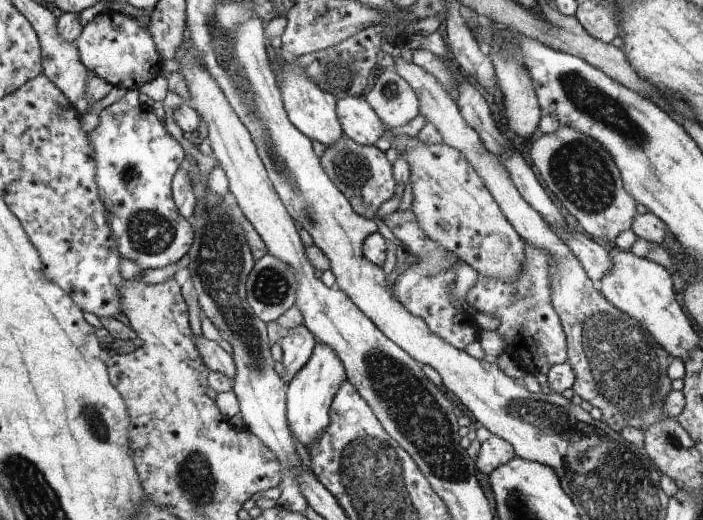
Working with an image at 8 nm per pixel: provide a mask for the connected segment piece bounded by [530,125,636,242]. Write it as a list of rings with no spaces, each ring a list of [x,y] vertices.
[[[566,125],[560,126],[555,133],[542,135],[531,144],[530,160],[538,174],[542,176],[548,190],[554,192],[554,196],[562,202],[564,208],[578,220],[584,232],[595,240],[608,240],[614,242],[614,238],[630,228],[630,222],[636,214],[635,198],[630,198],[630,193],[623,186],[622,172],[616,166],[611,154],[596,140],[574,130]]]

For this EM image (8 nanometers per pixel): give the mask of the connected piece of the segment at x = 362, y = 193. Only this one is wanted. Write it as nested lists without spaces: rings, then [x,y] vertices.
[[[343,135],[334,145],[326,147],[320,158],[324,170],[328,170],[328,178],[332,178],[332,183],[336,182],[336,186],[340,186],[348,198],[352,198],[352,206],[356,206],[356,210],[360,210],[359,216],[366,219],[378,216],[380,206],[394,196],[396,182],[392,178],[392,166],[384,154],[376,148],[376,144],[360,145]]]

